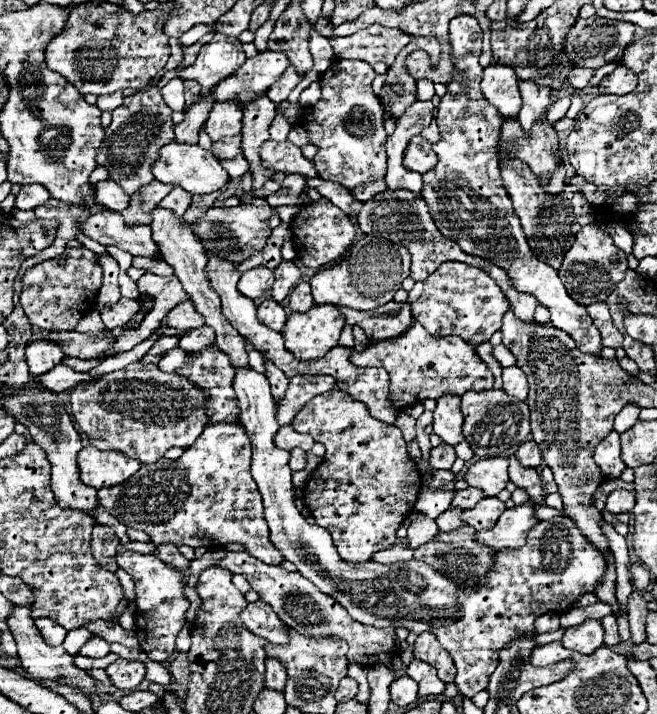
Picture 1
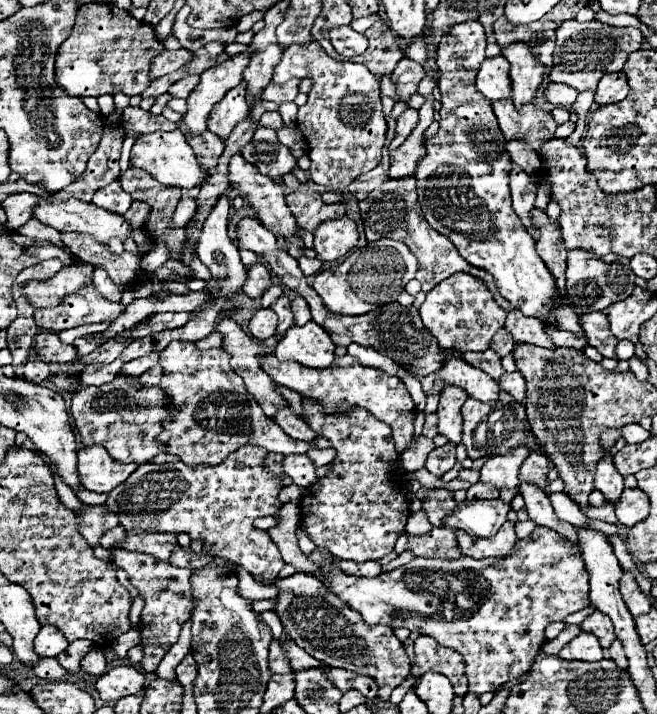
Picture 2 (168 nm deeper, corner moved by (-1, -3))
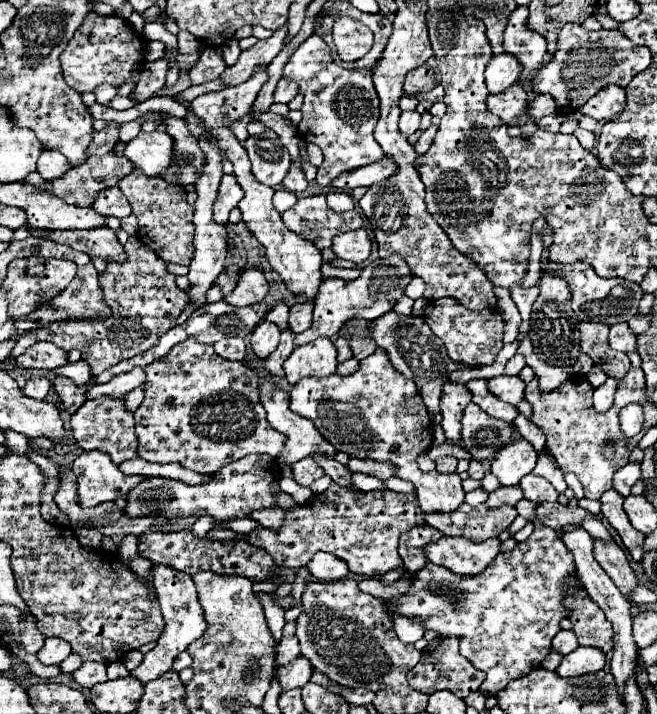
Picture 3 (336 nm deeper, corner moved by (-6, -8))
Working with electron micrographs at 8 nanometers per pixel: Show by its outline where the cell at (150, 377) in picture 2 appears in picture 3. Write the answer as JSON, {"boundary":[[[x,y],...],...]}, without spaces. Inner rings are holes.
{"boundary":[[[136,387],[134,391],[130,391],[130,393],[124,397],[124,407],[126,407],[126,411],[134,411],[134,409],[142,403],[142,397],[144,397],[144,391],[140,391],[140,387]]]}

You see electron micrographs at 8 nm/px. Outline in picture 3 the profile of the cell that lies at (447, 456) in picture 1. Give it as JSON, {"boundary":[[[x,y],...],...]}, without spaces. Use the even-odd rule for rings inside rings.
{"boundary":[[[440,457],[434,461],[438,473],[454,473],[456,471],[456,459],[454,457]]]}

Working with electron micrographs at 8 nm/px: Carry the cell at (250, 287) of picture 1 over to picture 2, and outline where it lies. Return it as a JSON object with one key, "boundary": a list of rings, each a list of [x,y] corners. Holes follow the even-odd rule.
{"boundary":[[[253,264],[249,266],[249,276],[247,276],[247,282],[243,286],[243,292],[249,296],[249,298],[259,298],[263,296],[263,292],[269,288],[271,284],[271,272],[265,264]]]}

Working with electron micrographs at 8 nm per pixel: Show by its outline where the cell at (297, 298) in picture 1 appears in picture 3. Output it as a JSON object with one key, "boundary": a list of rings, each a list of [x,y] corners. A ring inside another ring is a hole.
{"boundary":[[[296,303],[290,309],[290,329],[292,333],[302,333],[312,325],[312,303]]]}

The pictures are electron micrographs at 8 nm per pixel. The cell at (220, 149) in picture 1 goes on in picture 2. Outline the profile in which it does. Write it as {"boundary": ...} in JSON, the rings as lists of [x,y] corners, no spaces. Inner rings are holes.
{"boundary":[[[183,130],[183,134],[187,136],[187,142],[191,144],[191,148],[195,150],[199,162],[203,162],[203,166],[207,166],[207,170],[215,168],[217,162],[219,162],[219,156],[223,154],[223,148],[225,148],[223,140],[215,134],[211,134],[209,130],[199,134],[199,138],[191,138],[187,134],[187,130]]]}

